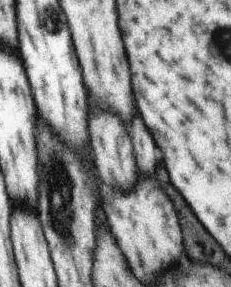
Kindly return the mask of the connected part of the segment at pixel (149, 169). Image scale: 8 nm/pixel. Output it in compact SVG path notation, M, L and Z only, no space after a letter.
M137 118L131 122L131 132L129 132L131 140L133 140L133 146L135 146L135 156L137 156L137 166L139 166L139 172L143 176L149 176L153 178L155 174L155 168L157 168L157 154L155 154L155 144L153 144L153 138L151 134L147 132L143 120Z

